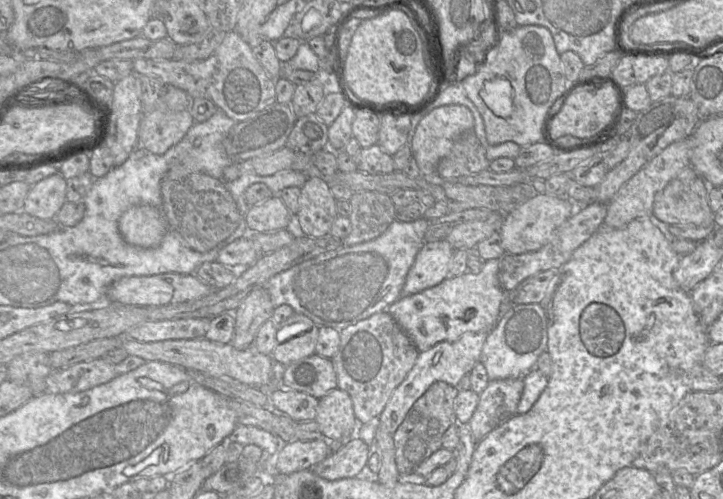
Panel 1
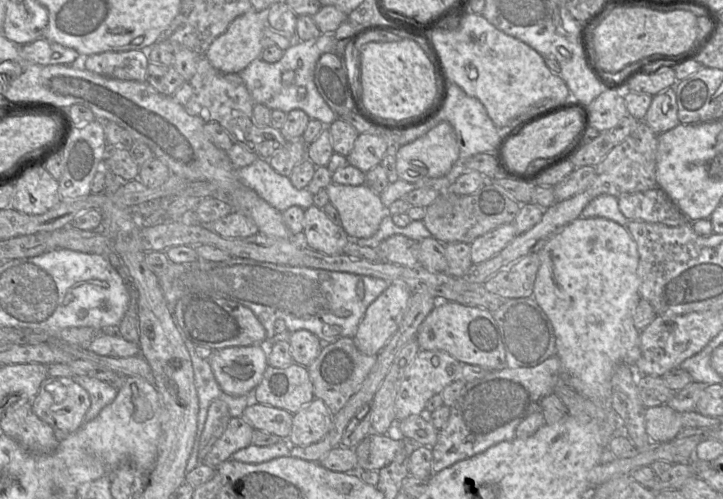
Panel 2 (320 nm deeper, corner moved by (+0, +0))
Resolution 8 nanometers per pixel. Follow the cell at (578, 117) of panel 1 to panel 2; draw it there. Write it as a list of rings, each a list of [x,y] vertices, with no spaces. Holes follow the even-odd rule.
[[[575,109],[561,111],[527,126],[511,138],[501,151],[501,162],[506,171],[522,177],[528,167],[541,160],[548,160],[561,153],[581,127],[580,113]]]

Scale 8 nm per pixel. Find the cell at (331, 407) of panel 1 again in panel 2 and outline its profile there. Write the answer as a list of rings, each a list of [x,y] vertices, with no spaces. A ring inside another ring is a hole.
[[[314,398],[293,414],[292,428],[286,441],[291,446],[309,446],[322,440],[330,431],[333,414],[319,398]]]

